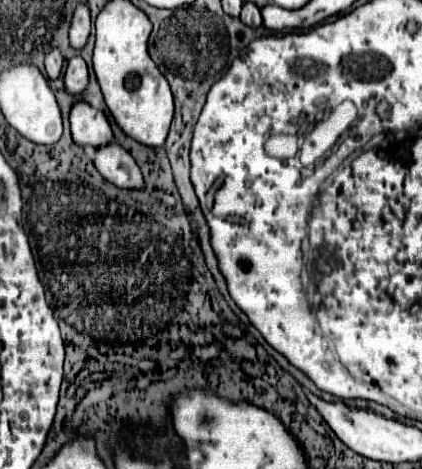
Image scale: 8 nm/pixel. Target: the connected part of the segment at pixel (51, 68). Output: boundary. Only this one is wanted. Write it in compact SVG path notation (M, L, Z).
M52 48L50 52L48 52L48 56L46 56L46 74L48 74L48 78L50 80L56 80L58 76L60 76L60 72L62 72L62 54L60 54L60 50L58 48Z

